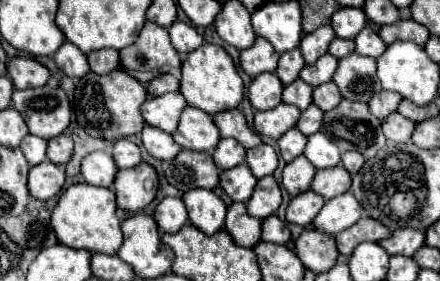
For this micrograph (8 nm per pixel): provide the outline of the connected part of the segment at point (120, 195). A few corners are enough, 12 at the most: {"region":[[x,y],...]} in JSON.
{"region":[[148,164],[118,170],[114,182],[118,208],[138,212],[156,190],[144,180],[156,180]]}

